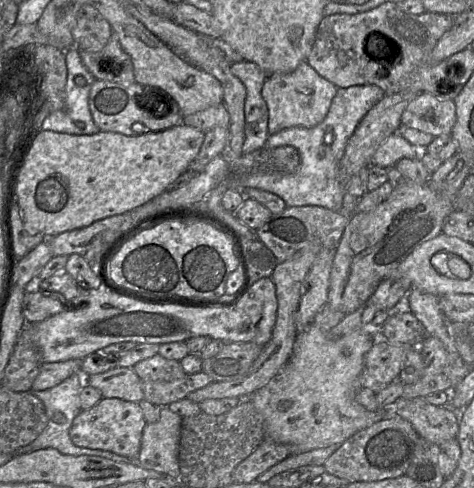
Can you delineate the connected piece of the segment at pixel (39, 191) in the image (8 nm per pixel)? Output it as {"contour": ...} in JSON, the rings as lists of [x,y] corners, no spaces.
{"contour":[[[182,122],[168,129],[148,132],[137,136],[128,136],[119,132],[111,131],[99,131],[92,135],[74,135],[51,130],[38,131],[33,137],[31,146],[24,160],[24,164],[19,172],[16,188],[17,203],[25,223],[32,227],[32,229],[38,230],[46,238],[53,238],[65,231],[82,228],[92,224],[94,221],[130,211],[162,193],[169,184],[174,182],[183,172],[185,172],[190,163],[197,156],[204,138],[205,133],[203,131],[198,128],[185,125]]]}

